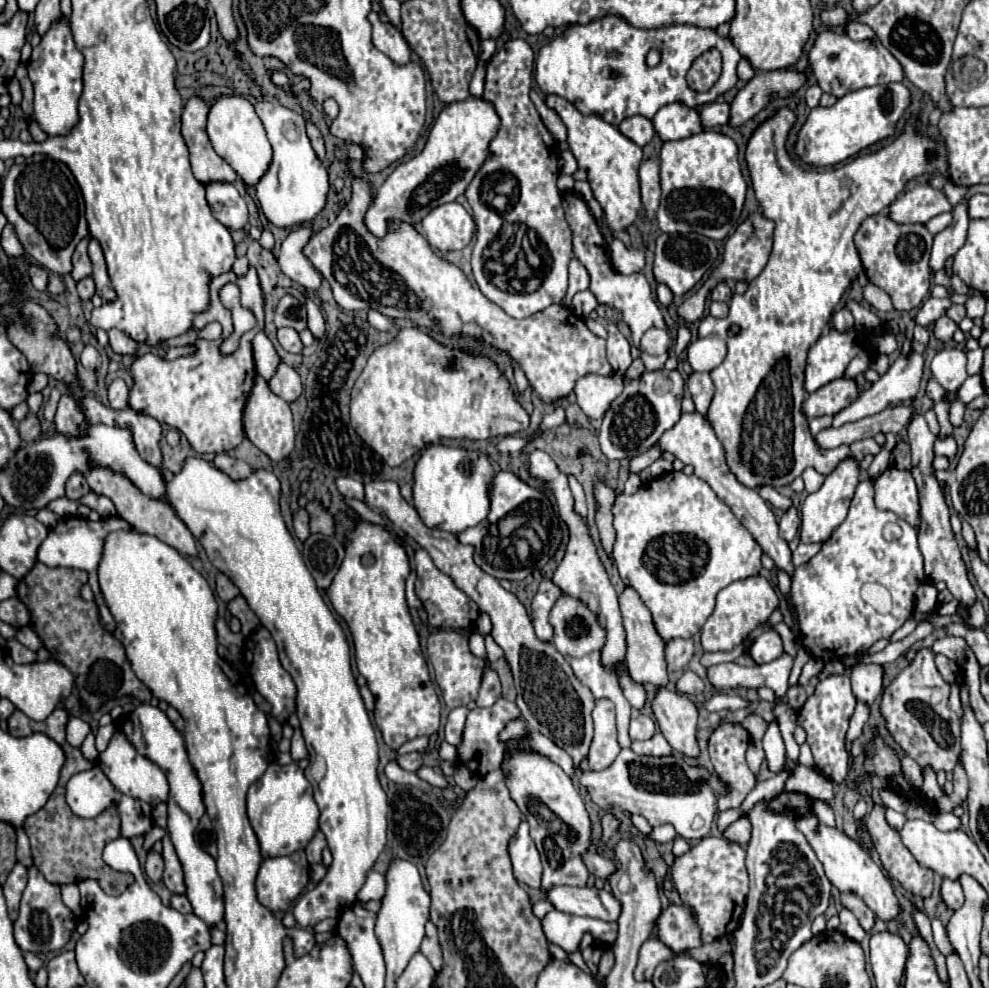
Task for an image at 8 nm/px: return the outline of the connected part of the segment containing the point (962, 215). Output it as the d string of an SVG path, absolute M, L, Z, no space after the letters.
M961 201L953 209L953 223L935 235L933 251L931 251L931 259L929 259L931 273L941 271L945 265L945 259L955 255L957 249L961 249L961 245L965 243L965 237L967 237L967 225L969 225L967 201Z

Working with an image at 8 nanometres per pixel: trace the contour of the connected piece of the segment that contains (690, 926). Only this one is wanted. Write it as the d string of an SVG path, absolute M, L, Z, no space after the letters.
M669 905L659 915L655 929L659 939L673 951L685 951L701 945L699 925L691 911L683 905Z

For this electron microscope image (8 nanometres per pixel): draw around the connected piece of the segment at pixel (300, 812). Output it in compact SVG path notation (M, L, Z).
M271 763L267 767L263 777L249 787L247 815L265 857L283 857L305 849L319 829L319 809L313 799L313 789L297 763Z

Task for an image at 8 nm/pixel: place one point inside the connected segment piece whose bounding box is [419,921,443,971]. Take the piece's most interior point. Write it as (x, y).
(430, 948)

